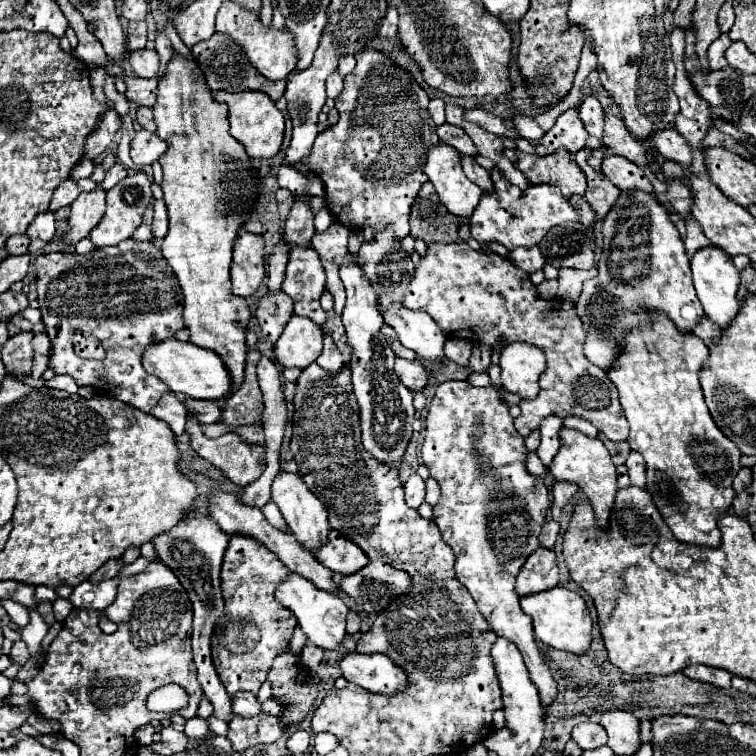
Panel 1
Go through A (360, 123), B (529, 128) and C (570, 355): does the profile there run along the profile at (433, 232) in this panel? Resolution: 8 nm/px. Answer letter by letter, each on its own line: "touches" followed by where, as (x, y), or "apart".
A: touches (411, 206)
B: apart
C: touches (443, 243)

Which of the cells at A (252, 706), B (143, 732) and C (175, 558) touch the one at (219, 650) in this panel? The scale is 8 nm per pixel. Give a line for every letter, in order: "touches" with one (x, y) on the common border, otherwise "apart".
A: touches (245, 691)
B: apart
C: touches (221, 588)

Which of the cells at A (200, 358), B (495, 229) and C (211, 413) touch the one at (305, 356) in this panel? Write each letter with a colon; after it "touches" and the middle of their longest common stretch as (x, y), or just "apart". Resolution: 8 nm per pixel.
A: apart
B: apart
C: apart

